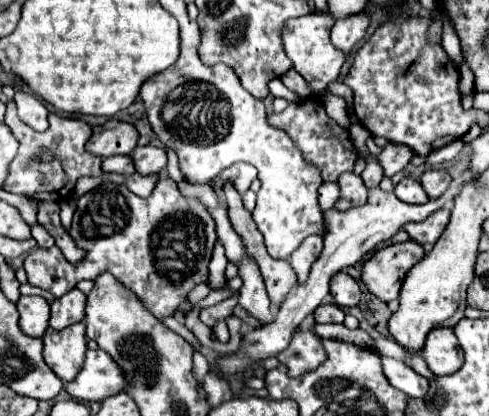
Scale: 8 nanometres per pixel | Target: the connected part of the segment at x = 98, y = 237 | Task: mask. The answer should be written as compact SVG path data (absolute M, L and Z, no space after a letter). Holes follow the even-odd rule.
M158 176L156 188L152 190L152 196L148 196L148 198L138 198L126 186L116 186L116 184L102 184L100 188L86 192L78 200L78 210L72 220L70 236L76 240L78 246L82 246L88 252L86 258L82 260L82 266L74 266L68 262L57 246L49 249L37 247L24 260L24 270L26 270L28 282L32 286L44 288L44 290L52 292L56 298L60 298L66 292L70 292L76 286L76 282L94 280L100 272L110 272L126 288L136 292L136 296L144 304L144 308L148 308L148 312L152 312L156 318L172 316L176 312L178 304L186 300L186 294L196 284L208 280L208 262L210 262L212 248L216 242L214 220L212 220L212 216L208 216L208 210L204 208L204 204L200 204L200 200L196 200L196 198L182 196L180 190L176 188L176 182L170 176ZM158 244L166 246L166 254L164 254L166 264L162 264L162 266L158 264L162 254L156 254L156 250L154 250Z

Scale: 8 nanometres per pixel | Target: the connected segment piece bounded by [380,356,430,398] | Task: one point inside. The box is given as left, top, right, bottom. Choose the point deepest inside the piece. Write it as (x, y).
(401, 376)

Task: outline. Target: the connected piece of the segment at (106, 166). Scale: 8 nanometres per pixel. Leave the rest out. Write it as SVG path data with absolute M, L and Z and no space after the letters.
M110 156L110 158L106 158L102 162L102 170L104 172L118 172L118 174L132 174L132 172L136 172L130 156Z

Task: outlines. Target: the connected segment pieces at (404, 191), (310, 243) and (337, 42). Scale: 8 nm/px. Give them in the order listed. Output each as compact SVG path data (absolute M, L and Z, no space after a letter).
M402 178L396 188L394 188L394 194L402 200L402 202L412 202L412 204L424 204L428 202L428 196L422 188L422 184L416 180L416 178Z
M308 236L308 240L304 240L304 244L300 244L296 252L292 252L288 262L292 264L298 276L298 284L302 284L308 278L310 266L320 256L320 252L322 252L322 236Z
M358 12L356 16L336 20L332 26L332 44L342 52L350 52L356 42L360 42L370 28L370 14Z

